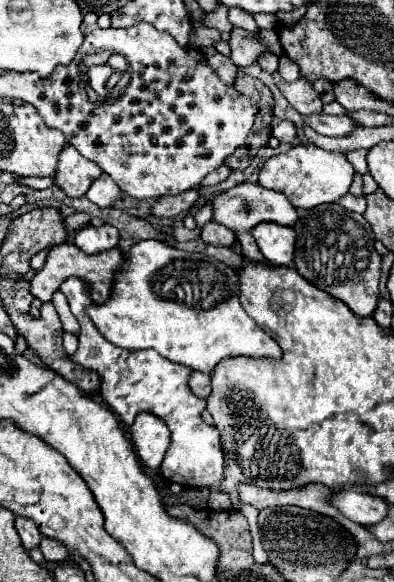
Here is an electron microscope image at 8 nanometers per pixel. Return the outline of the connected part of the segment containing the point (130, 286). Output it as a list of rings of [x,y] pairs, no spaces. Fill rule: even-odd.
[[[142,240],[142,242],[134,244],[128,252],[124,252],[124,262],[122,262],[122,266],[116,270],[114,278],[116,278],[116,280],[114,280],[112,294],[110,294],[108,302],[104,302],[104,304],[90,304],[90,306],[86,308],[86,314],[92,318],[94,326],[100,330],[100,334],[102,334],[106,340],[110,340],[112,344],[120,346],[120,348],[126,348],[126,350],[152,348],[152,350],[156,350],[160,356],[164,356],[166,360],[176,362],[176,364],[186,364],[188,368],[198,370],[198,372],[204,372],[204,374],[210,374],[210,372],[216,368],[216,364],[218,364],[222,358],[226,358],[226,356],[280,358],[280,354],[282,354],[282,350],[280,350],[280,346],[276,344],[276,340],[274,340],[270,334],[266,334],[266,332],[244,312],[242,304],[238,302],[238,274],[236,274],[236,270],[230,268],[230,266],[226,266],[224,262],[220,262],[220,260],[216,260],[216,258],[210,258],[210,268],[204,268],[204,262],[202,262],[202,258],[200,258],[198,254],[190,254],[190,252],[172,248],[172,246],[168,246],[168,244],[160,242],[160,240]]]

